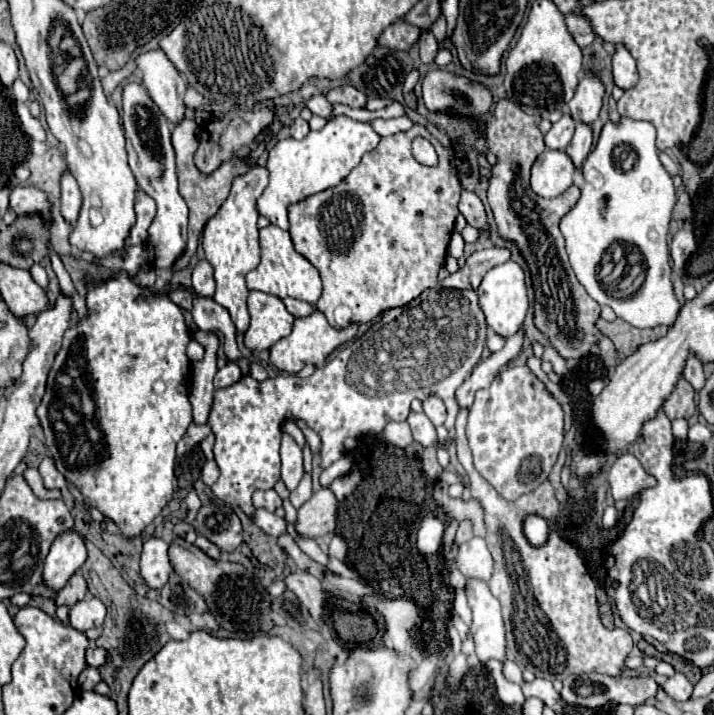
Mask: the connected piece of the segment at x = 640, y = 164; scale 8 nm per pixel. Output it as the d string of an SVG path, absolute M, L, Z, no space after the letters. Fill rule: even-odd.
M621 118L619 122L607 122L601 130L599 142L593 148L593 152L587 156L587 160L581 166L585 184L581 188L581 198L579 202L561 218L561 232L565 236L565 248L569 254L569 262L571 268L577 276L577 280L581 282L581 286L585 288L585 292L601 306L609 306L613 308L613 312L617 314L617 318L629 322L635 328L653 328L653 326L671 326L677 318L677 312L681 308L679 300L673 294L673 284L671 284L671 264L669 264L669 246L667 246L667 234L669 234L669 224L671 224L671 212L673 206L677 202L677 194L675 194L675 186L673 186L673 178L669 176L669 172L665 170L665 166L659 160L659 150L655 146L655 128L649 122L643 120L629 120L629 118ZM617 144L635 144L635 152L637 152L637 162L629 172L621 172L613 166L613 158L611 152ZM615 240L625 240L631 244L637 244L637 248L643 254L645 266L647 266L647 278L643 282L643 286L629 296L627 300L617 300L605 294L605 290L601 288L601 282L597 280L597 268L601 262L601 256L605 254L605 250L611 246L611 242Z

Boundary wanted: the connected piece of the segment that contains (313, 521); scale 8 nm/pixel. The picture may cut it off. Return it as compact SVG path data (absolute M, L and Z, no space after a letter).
M321 488L297 510L297 532L309 538L335 532L337 506L335 494L329 488Z

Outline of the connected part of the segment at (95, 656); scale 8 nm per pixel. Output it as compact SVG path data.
M91 646L87 648L87 664L93 668L103 668L109 660L109 652L105 652L105 648L99 646Z

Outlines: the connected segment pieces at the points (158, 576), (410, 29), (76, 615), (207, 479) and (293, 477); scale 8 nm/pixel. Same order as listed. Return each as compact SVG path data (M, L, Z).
M155 536L147 538L143 542L143 554L141 554L141 574L145 582L151 588L161 588L171 572L173 566L169 562L169 544Z
M405 20L393 22L379 38L379 46L387 46L393 50L409 50L411 44L419 38L421 30L417 26L407 24Z
M87 596L69 608L69 624L75 630L85 632L89 628L99 628L105 620L105 614L107 614L105 604L95 596Z
M209 460L205 466L203 466L203 482L207 484L207 486L211 486L211 484L215 484L215 480L219 478L219 466L215 464L215 460Z
M283 432L281 440L281 480L289 490L295 490L303 478L303 454L295 440Z

